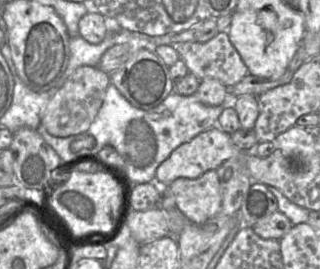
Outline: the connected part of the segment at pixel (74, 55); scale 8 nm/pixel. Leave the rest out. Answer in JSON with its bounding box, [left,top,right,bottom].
[65,30,113,78]

